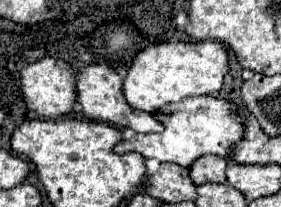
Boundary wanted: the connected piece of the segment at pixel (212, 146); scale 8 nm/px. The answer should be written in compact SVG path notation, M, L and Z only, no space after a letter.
M197 96L195 100L181 100L179 104L167 104L167 108L159 108L155 118L163 122L165 130L159 134L137 134L131 140L123 140L115 146L115 152L139 152L145 158L157 158L159 162L175 162L179 166L191 166L197 158L215 154L231 158L231 148L243 140L245 122L237 112L235 102L227 102L223 98L213 96Z

